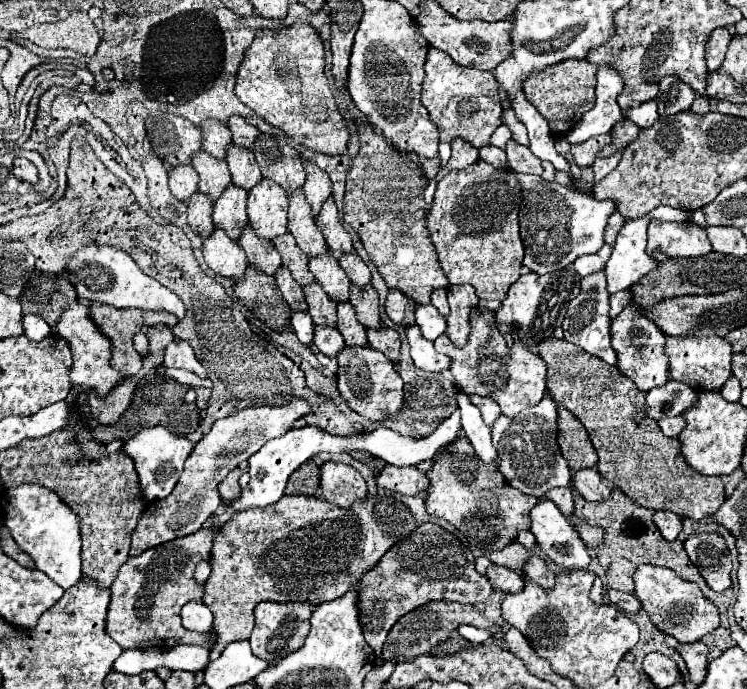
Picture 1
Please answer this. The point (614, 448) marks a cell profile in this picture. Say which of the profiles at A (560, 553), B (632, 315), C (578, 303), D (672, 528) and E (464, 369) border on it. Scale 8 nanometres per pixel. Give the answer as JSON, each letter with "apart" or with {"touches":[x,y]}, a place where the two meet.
{"A":"apart","B":{"touches":[629,379]},"C":{"touches":[588,352]},"D":{"touches":[670,511]},"E":{"touches":[545,366]}}

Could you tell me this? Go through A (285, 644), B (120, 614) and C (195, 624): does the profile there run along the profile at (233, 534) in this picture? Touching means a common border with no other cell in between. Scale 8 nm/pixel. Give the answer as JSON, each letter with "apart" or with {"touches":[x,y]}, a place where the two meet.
{"A":{"touches":[275,601]},"B":{"touches":[212,544]},"C":{"touches":[210,612]}}

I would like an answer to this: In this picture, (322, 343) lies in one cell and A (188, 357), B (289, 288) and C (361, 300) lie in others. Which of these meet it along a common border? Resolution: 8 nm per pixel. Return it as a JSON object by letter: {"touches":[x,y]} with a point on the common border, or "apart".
{"A":"apart","B":"apart","C":"apart"}

